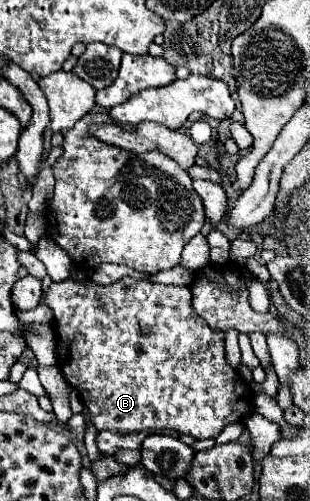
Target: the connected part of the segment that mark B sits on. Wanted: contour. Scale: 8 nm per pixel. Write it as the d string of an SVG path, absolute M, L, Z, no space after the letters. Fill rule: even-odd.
M121 277L109 287L97 287L93 281L87 283L75 283L71 279L61 283L51 283L49 291L43 295L43 303L47 303L53 309L55 317L55 335L57 335L57 367L63 371L67 383L79 391L85 407L91 411L91 421L97 427L97 431L111 431L119 435L131 435L131 433L159 433L159 431L175 431L183 435L191 435L195 439L209 439L217 437L225 425L229 423L241 423L247 415L247 411L253 409L251 403L251 389L245 381L241 381L241 375L231 369L225 361L225 347L223 347L223 333L215 333L209 329L209 325L191 309L191 291L189 287L179 285L161 285L151 281L141 281L133 277Z

